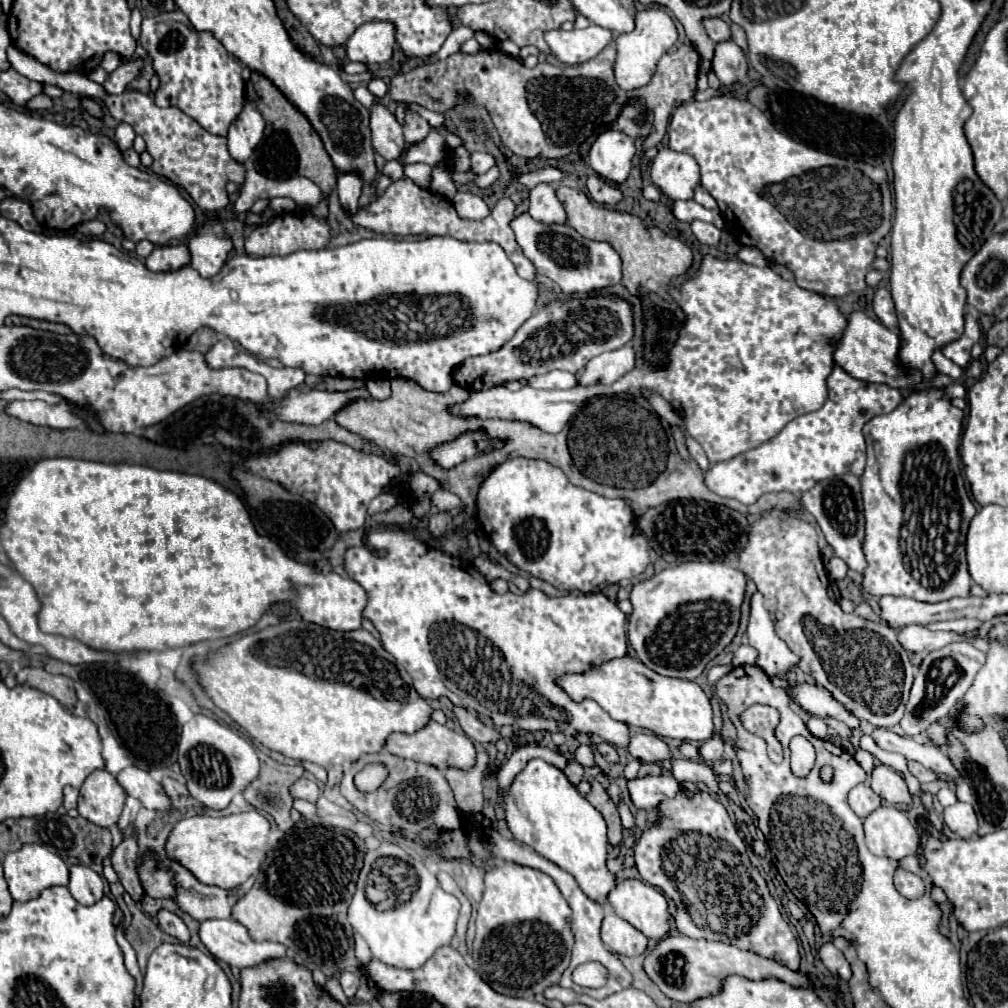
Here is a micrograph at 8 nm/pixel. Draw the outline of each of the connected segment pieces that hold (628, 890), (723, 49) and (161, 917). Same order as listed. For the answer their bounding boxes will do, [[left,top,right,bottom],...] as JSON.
[[608,879,668,941],[712,41,748,87],[158,909,190,943]]

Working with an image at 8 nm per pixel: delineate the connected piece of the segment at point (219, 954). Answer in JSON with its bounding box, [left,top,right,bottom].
[198,919,286,967]

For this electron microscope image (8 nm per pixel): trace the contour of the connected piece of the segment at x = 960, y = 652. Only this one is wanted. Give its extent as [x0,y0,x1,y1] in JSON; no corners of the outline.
[900,641,986,737]

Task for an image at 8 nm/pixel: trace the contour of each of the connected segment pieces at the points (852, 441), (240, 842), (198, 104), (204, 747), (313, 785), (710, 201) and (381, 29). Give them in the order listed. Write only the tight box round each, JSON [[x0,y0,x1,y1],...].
[[706,365,902,505],[166,811,270,889],[140,9,244,137],[178,713,260,809],[290,777,320,803],[694,187,718,209],[346,23,396,63]]

